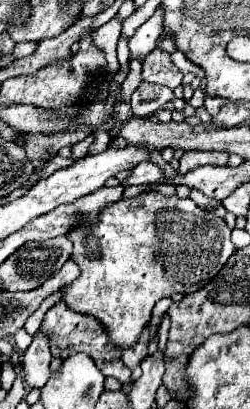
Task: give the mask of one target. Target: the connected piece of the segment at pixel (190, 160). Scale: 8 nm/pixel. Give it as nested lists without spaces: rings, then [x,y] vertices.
[[[187,151],[181,157],[179,173],[185,175],[199,165],[227,165],[227,159],[229,153],[221,153],[221,151]]]

